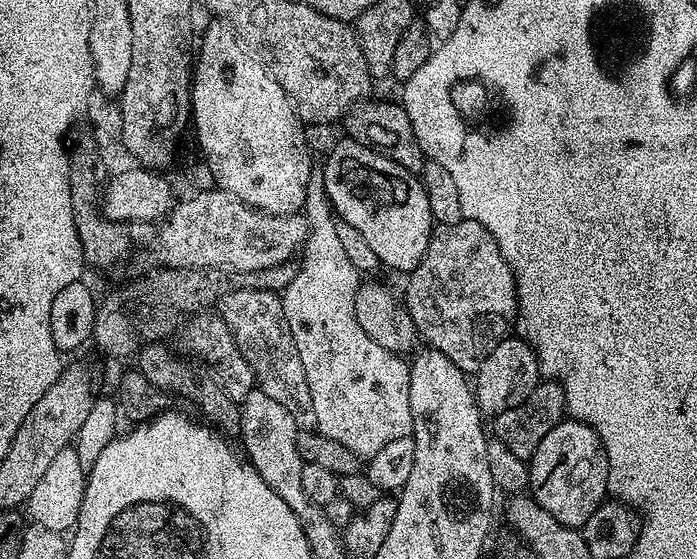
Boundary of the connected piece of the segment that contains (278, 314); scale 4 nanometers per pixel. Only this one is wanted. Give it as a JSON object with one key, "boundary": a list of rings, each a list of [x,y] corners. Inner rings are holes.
{"boundary":[[[239,288],[220,297],[218,315],[228,324],[228,329],[234,334],[234,342],[238,342],[238,350],[242,350],[250,362],[259,391],[274,398],[274,402],[282,402],[301,429],[315,429],[314,402],[306,382],[306,370],[302,370],[302,358],[298,354],[294,334],[290,334],[290,326],[286,322],[283,299],[274,292]]]}

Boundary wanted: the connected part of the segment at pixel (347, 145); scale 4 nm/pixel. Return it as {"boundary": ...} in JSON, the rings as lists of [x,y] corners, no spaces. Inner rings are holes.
{"boundary":[[[344,138],[341,144],[332,148],[328,161],[324,164],[324,192],[327,203],[339,219],[344,220],[370,245],[370,250],[378,254],[381,265],[386,269],[397,268],[401,274],[412,272],[422,262],[422,254],[426,254],[426,246],[432,237],[434,221],[430,214],[430,198],[424,188],[424,181],[417,173],[398,166],[392,157],[383,151],[367,144],[359,144],[357,140]]]}

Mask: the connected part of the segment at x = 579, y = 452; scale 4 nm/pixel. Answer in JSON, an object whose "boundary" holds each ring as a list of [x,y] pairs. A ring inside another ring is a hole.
{"boundary":[[[561,419],[554,430],[550,430],[550,434],[538,442],[538,450],[534,450],[528,464],[528,488],[532,499],[539,502],[542,510],[550,510],[550,514],[554,514],[562,526],[583,529],[590,514],[594,514],[594,510],[598,510],[608,496],[608,459],[600,435],[581,420]]]}

